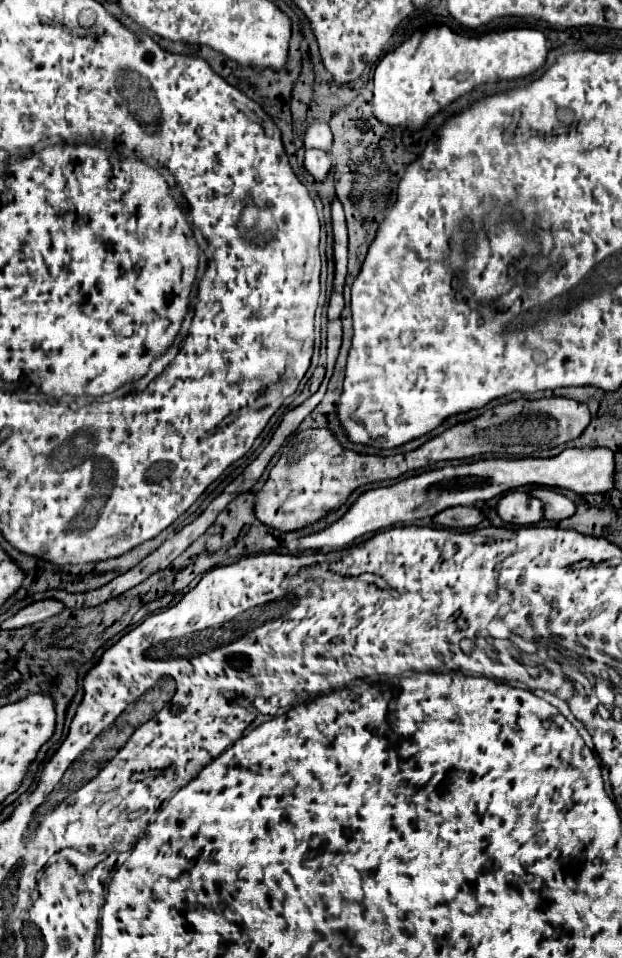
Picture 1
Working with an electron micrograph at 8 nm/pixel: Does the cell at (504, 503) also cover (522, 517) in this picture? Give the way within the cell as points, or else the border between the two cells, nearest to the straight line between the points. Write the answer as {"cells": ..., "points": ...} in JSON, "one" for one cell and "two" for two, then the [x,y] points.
{"cells":"one","points":[[520,508]]}

